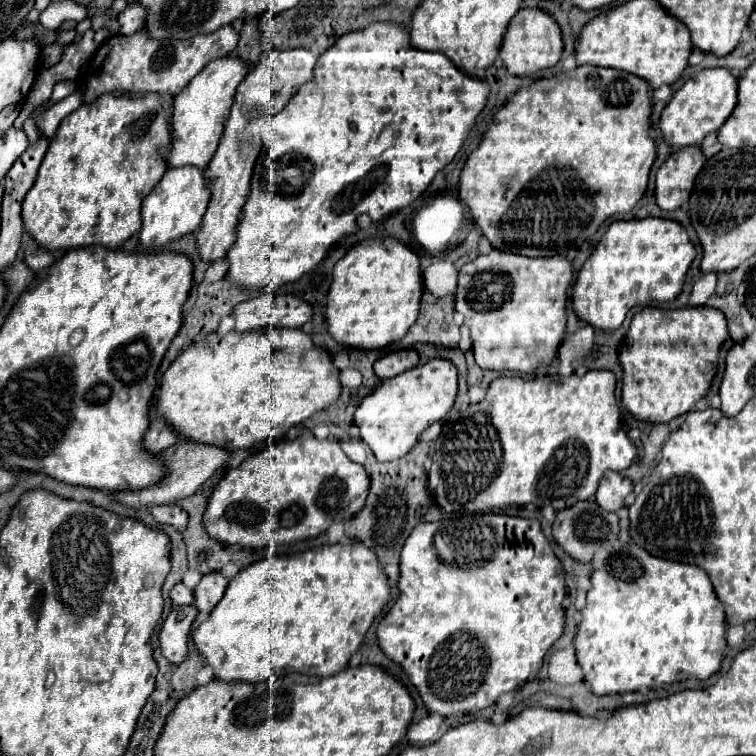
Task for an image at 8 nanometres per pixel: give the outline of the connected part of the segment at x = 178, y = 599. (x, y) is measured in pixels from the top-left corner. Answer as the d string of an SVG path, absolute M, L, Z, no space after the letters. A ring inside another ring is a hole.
M177 584L173 590L171 590L171 600L175 606L191 606L195 600L193 600L193 590L189 590L185 584Z

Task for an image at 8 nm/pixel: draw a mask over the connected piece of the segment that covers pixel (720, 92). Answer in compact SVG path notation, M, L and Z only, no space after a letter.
M707 68L697 72L673 94L659 118L659 128L665 142L673 148L701 144L707 134L717 132L727 122L727 116L731 116L737 104L737 90L739 80L727 68Z

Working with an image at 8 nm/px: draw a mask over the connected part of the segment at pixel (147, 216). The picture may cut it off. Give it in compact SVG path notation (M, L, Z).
M181 166L169 168L161 182L151 190L149 196L143 200L143 228L139 232L143 246L163 246L175 238L181 238L201 226L203 214L211 200L209 180L205 178L205 168L195 166Z

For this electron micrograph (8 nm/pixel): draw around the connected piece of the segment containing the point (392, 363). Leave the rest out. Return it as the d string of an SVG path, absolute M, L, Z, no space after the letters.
M395 350L395 352L387 352L385 356L381 356L375 362L375 374L381 380L393 378L405 370L411 370L419 364L419 354L417 350Z

